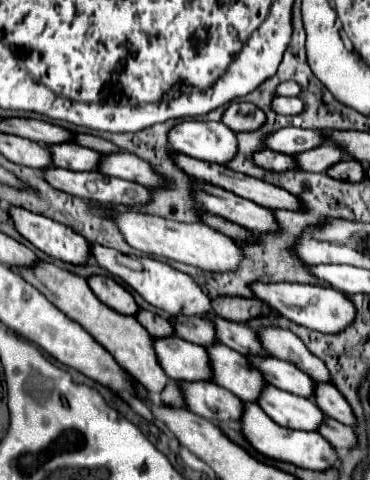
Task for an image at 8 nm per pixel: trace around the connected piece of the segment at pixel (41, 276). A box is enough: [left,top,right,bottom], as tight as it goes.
[17,262,167,396]

